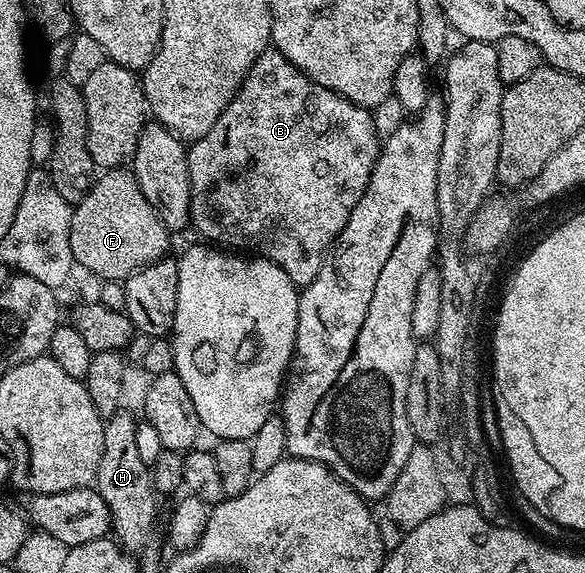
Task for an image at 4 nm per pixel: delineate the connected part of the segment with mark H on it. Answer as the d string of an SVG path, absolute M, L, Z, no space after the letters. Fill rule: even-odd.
M121 411L107 418L104 423L102 439L102 459L98 463L98 471L94 488L106 499L112 516L111 532L121 549L136 555L154 533L152 524L156 521L156 500L158 494L152 485L150 467L142 463L138 456L138 446L134 443L134 431L138 424L127 411Z

